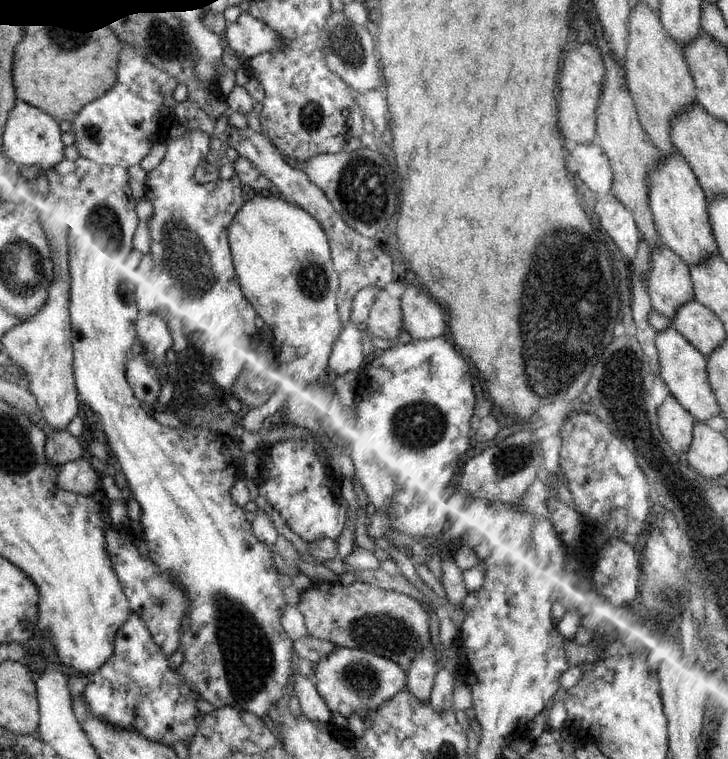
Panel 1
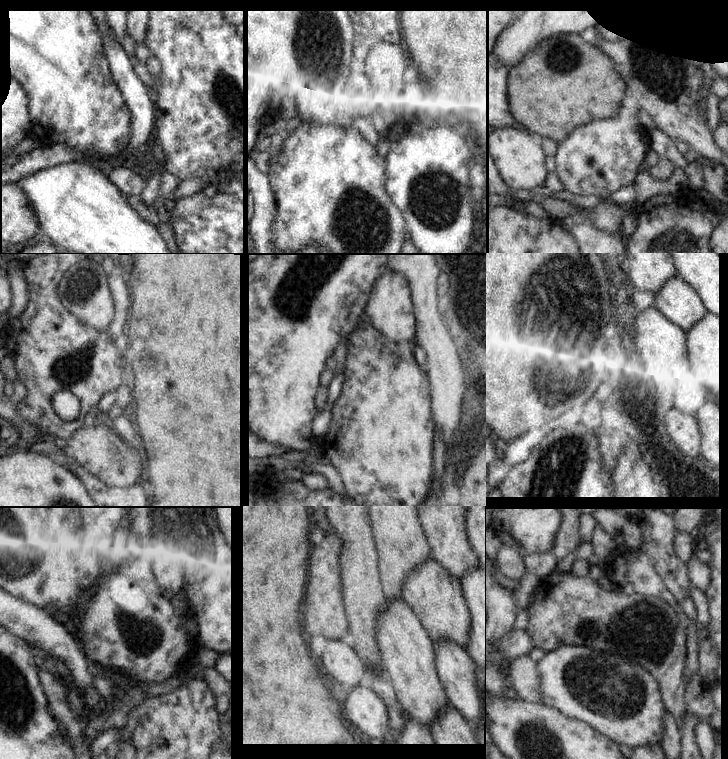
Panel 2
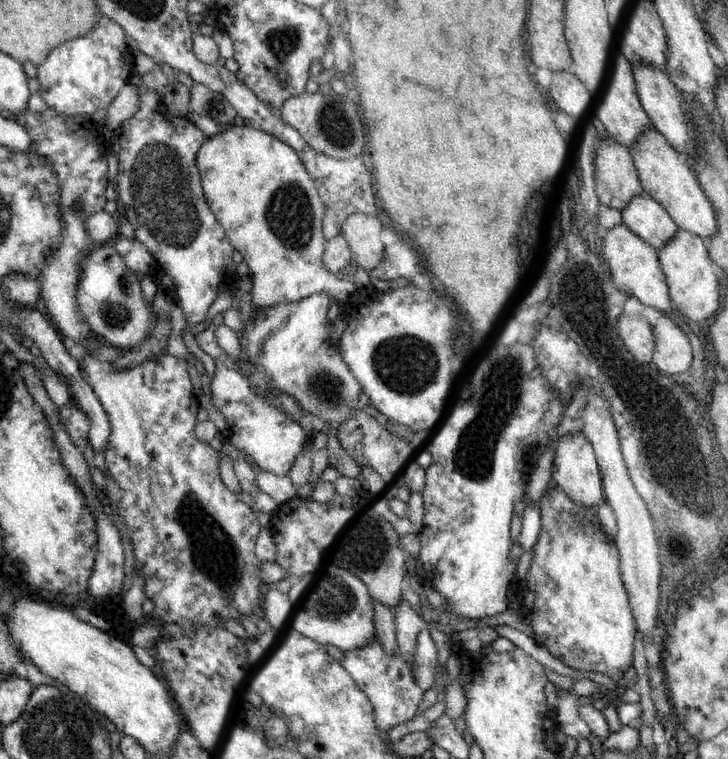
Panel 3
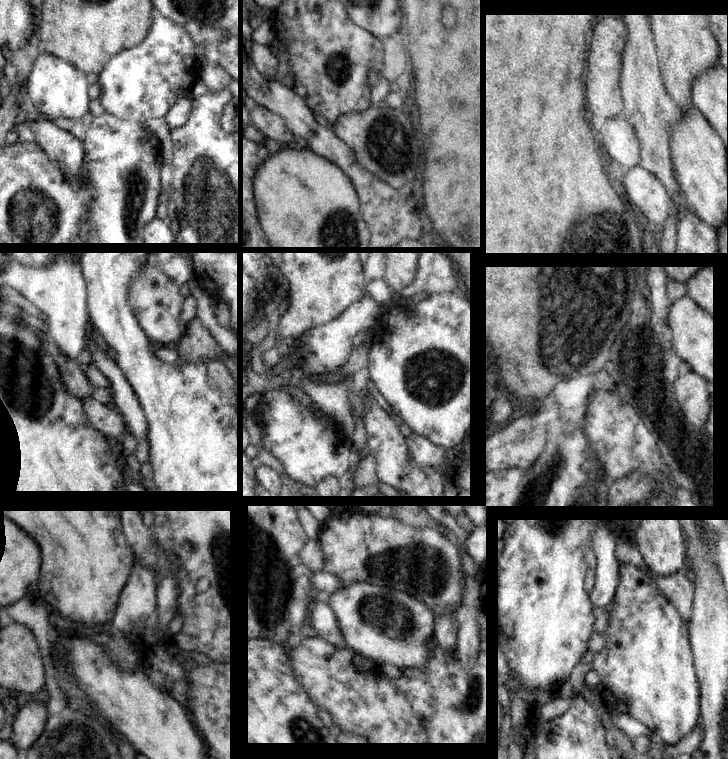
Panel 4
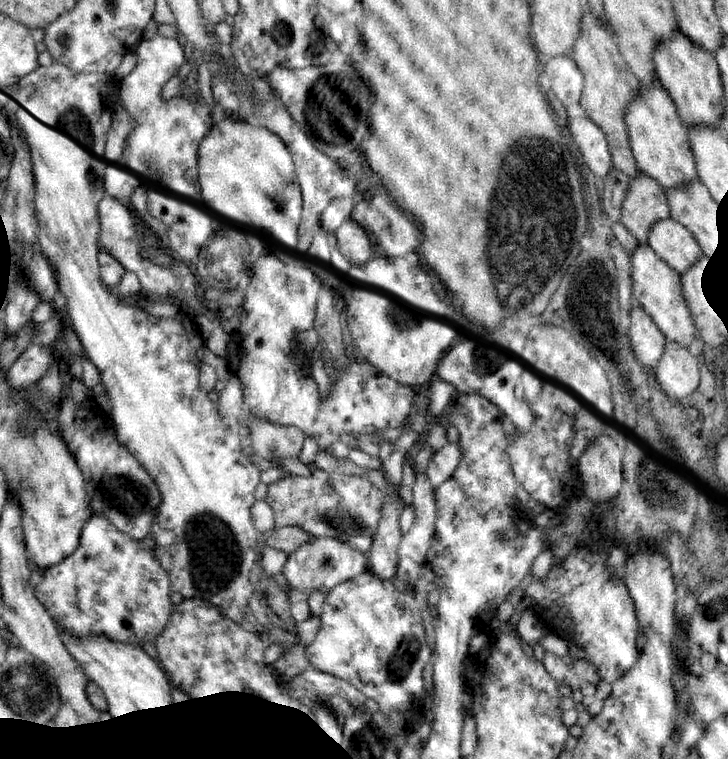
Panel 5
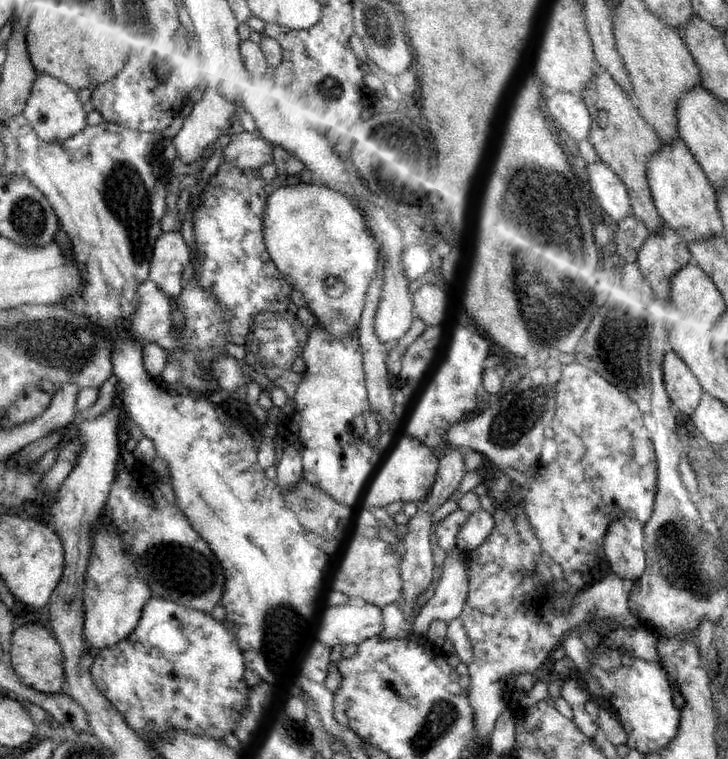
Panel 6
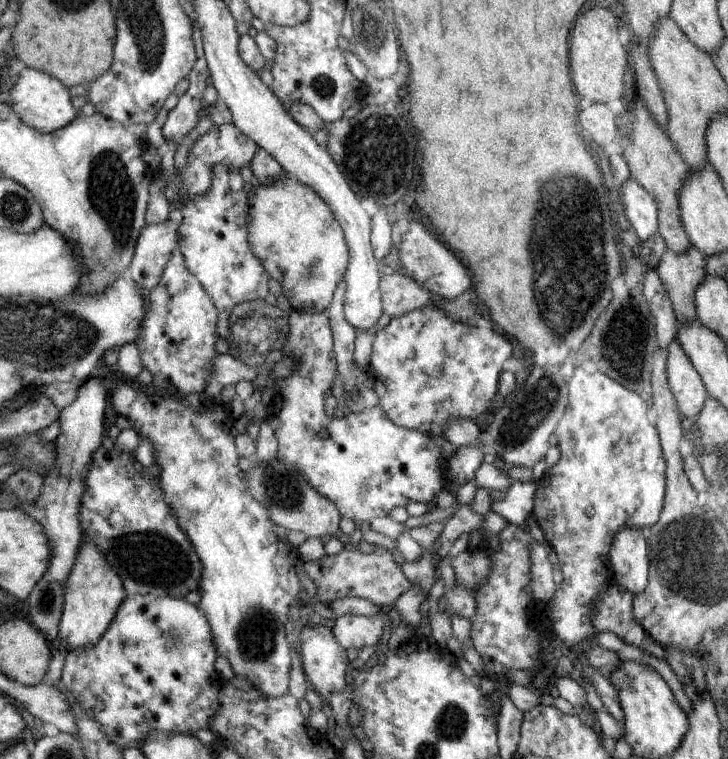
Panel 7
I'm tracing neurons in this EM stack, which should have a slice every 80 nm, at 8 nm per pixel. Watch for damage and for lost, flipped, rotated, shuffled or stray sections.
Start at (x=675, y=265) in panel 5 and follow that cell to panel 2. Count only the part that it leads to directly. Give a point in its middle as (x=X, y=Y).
(x=675, y=299)

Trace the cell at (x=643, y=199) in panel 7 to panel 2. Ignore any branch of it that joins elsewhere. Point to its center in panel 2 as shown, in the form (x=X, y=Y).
(x=362, y=706)

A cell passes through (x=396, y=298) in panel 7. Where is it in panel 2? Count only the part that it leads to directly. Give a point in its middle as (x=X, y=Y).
(x=384, y=66)

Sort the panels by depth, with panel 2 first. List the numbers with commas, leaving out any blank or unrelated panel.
2, 3, 4, 1, 5, 6, 7

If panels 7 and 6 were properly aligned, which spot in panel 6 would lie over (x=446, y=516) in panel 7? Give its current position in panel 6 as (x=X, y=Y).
(x=440, y=514)

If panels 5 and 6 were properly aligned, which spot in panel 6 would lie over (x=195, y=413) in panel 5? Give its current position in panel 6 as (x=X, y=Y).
(x=253, y=490)

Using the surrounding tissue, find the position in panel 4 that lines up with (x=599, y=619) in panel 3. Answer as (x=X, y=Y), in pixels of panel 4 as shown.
(x=664, y=679)

